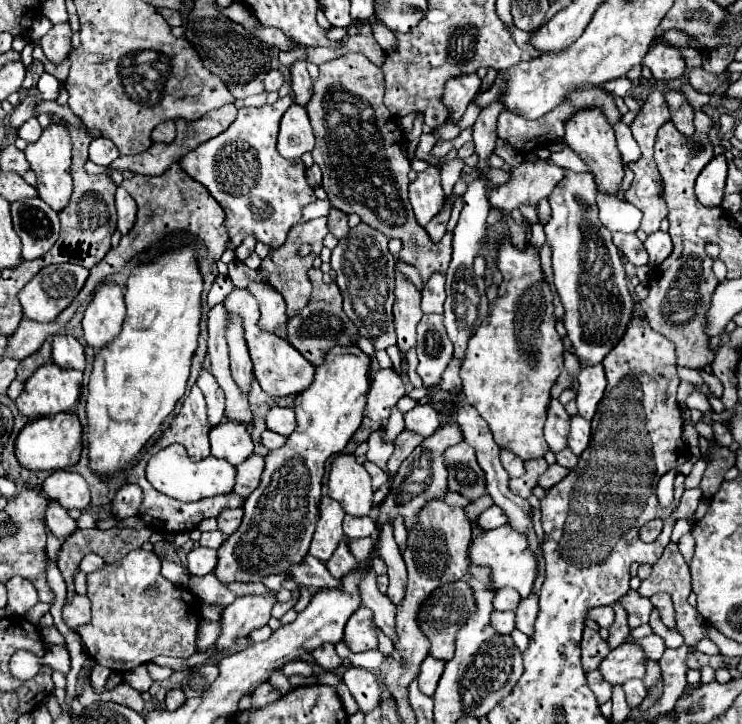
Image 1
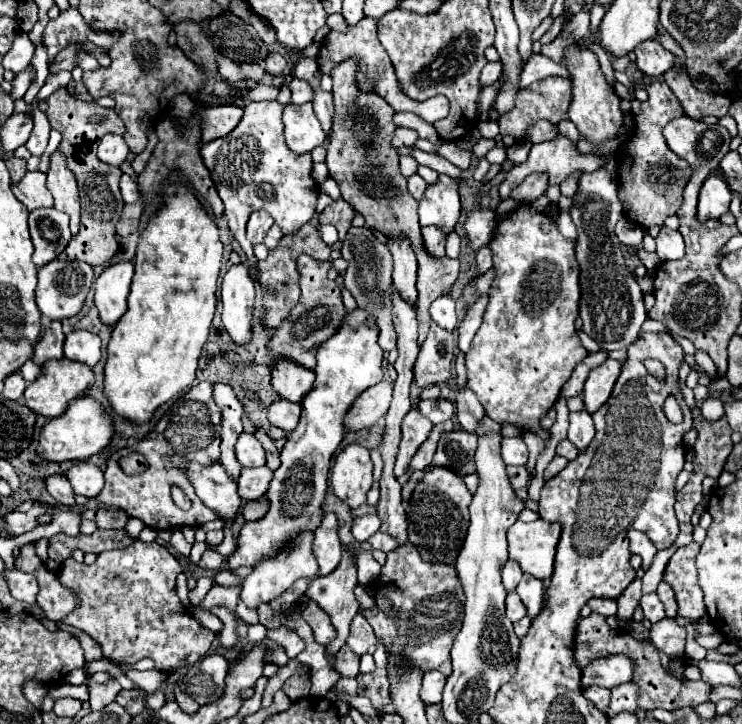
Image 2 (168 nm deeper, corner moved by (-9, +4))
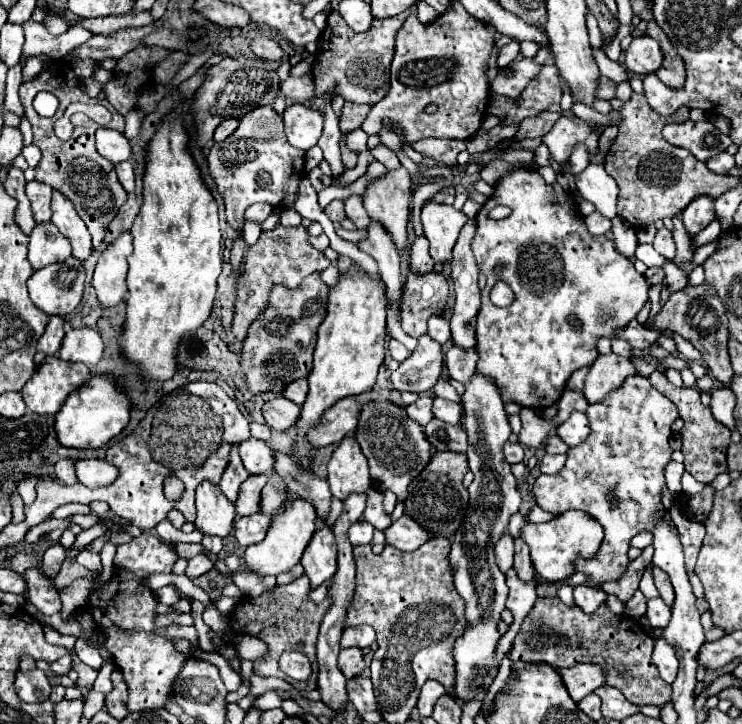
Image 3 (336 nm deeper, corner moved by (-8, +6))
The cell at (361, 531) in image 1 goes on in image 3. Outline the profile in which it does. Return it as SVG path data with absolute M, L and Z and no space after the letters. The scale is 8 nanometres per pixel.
M357 521L349 529L349 539L353 545L365 545L365 543L371 543L373 531L375 527L369 521Z

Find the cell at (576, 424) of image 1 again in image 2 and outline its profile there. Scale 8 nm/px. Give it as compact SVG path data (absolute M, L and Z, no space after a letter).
M588 411L570 413L570 427L568 427L568 441L574 443L580 451L590 445L594 439L594 423Z

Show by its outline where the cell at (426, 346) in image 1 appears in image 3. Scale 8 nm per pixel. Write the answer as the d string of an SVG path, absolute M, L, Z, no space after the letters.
M423 335L417 339L417 349L391 373L391 381L397 391L425 393L433 389L443 369L443 345Z

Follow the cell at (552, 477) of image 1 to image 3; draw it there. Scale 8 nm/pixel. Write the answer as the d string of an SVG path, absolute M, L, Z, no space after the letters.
M545 455L543 459L541 459L541 463L539 463L539 469L541 469L541 473L545 473L545 475L553 475L553 473L557 473L557 471L561 471L563 469L563 465L565 465L565 455Z

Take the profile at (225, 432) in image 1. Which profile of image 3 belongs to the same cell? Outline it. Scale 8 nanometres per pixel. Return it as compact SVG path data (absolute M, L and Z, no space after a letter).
M249 437L239 445L239 455L249 473L271 473L273 471L273 451L265 441Z

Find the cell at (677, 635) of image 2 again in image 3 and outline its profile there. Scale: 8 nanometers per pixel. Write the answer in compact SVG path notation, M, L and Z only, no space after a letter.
M663 637L655 641L655 651L653 651L653 663L657 665L661 677L665 677L667 683L673 683L677 677L677 655L675 647L669 645Z

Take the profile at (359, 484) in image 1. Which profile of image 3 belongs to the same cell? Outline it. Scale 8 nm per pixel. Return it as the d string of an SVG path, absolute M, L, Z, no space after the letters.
M347 435L333 451L327 471L331 493L339 501L345 501L351 493L365 493L371 487L367 459L353 435Z

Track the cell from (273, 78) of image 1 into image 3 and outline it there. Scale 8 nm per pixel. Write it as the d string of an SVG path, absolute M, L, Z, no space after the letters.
M261 35L261 37L255 37L251 41L251 51L261 57L261 59L267 59L267 61L279 61L283 57L283 49L279 47L277 41Z

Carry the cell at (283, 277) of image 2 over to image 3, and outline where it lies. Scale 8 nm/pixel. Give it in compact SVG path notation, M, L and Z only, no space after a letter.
M277 225L273 231L263 231L259 241L247 249L241 277L237 281L237 301L235 301L235 319L233 333L237 339L247 337L247 329L251 323L269 307L269 295L275 285L283 285L287 289L295 289L307 275L315 271L323 271L331 265L331 261L323 255L323 251L315 249L309 243L309 231L303 225L297 227L281 227Z

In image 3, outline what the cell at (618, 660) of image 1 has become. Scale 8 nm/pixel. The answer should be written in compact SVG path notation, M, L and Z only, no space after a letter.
M581 663L569 669L559 669L563 683L575 703L579 703L587 693L605 685L605 671L601 669L603 667L595 663Z

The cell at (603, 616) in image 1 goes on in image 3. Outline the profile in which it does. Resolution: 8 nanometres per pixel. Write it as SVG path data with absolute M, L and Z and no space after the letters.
M579 585L573 589L575 595L575 603L585 611L585 613L593 613L597 611L605 601L607 601L607 593L603 589L597 587L589 587L589 585Z

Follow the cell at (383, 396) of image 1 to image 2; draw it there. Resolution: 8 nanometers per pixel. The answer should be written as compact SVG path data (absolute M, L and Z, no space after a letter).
M380 381L378 385L366 389L350 405L350 411L344 417L346 431L360 431L376 423L388 413L392 401L392 381Z

